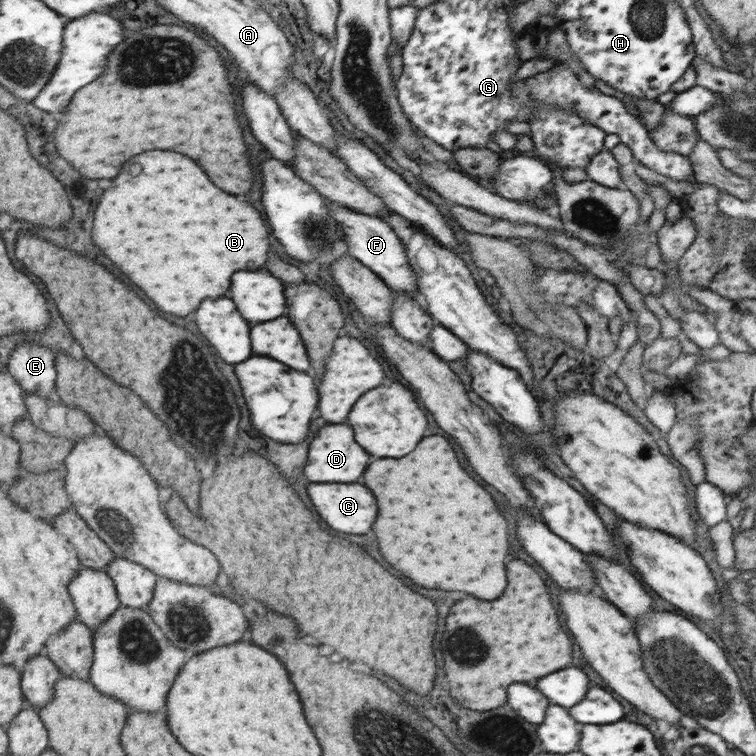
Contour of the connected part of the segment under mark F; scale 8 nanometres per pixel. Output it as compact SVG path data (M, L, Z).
M330 202L327 206L332 217L343 228L348 243L348 252L352 257L358 259L364 266L376 273L393 292L402 292L402 294L416 299L421 298L414 269L412 269L412 265L408 261L408 255L406 255L406 247L390 225L386 224L380 217L354 212L352 208L346 208L338 202Z

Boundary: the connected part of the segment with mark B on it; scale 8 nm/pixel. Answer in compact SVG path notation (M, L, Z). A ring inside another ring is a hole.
M152 150L152 152L144 152L140 156L136 156L136 162L140 164L134 164L130 168L126 168L120 178L116 180L116 188L108 190L102 198L102 204L98 208L98 214L96 214L96 242L108 252L110 258L114 258L114 262L136 282L140 284L148 294L150 298L166 312L176 312L180 316L188 316L192 312L196 312L206 298L220 298L224 296L226 292L230 292L232 288L232 278L236 272L240 270L256 270L256 268L262 268L268 260L270 260L270 250L272 250L272 240L270 240L270 230L268 230L268 224L264 220L264 216L260 214L258 208L254 208L250 202L242 202L238 196L222 190L220 186L216 186L210 176L206 174L206 170L190 156L186 154L180 154L180 152L168 152L168 150Z

